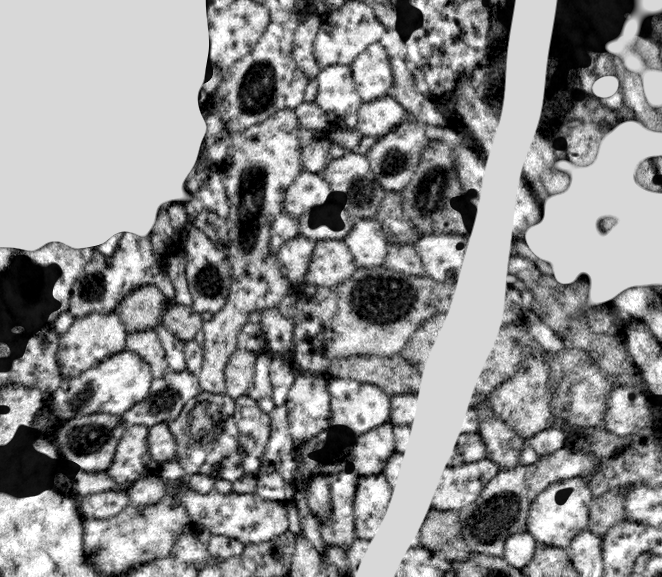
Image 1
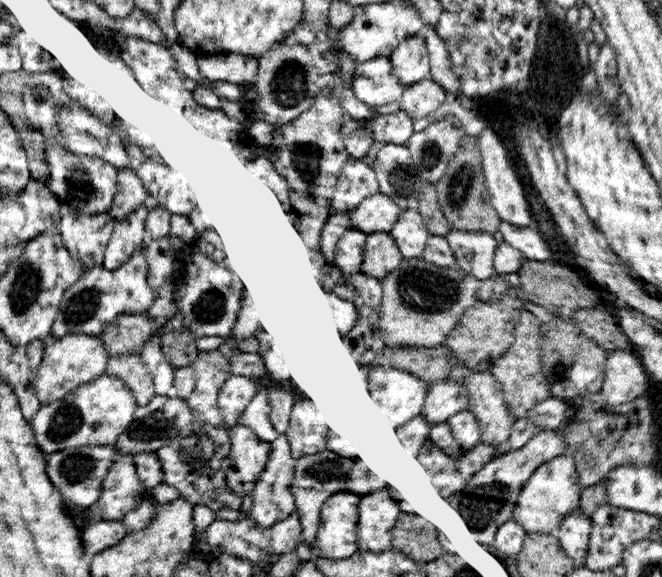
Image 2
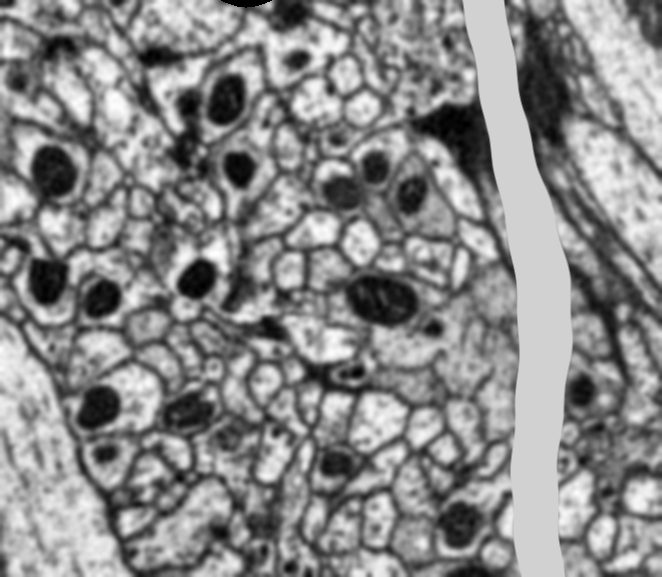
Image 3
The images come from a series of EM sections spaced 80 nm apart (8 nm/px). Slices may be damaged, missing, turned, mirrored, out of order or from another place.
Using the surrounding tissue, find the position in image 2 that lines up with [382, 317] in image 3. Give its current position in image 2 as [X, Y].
[425, 306]

